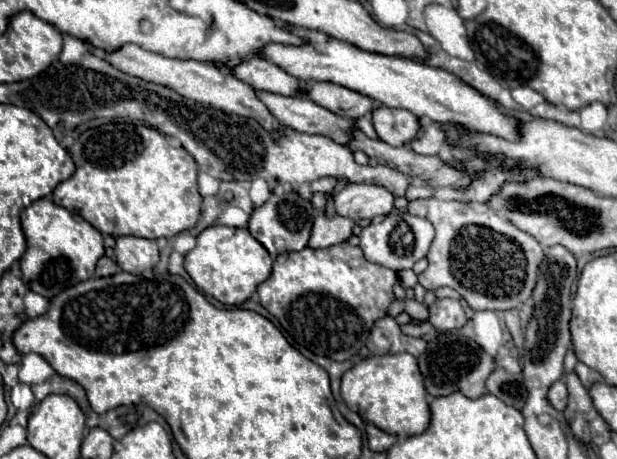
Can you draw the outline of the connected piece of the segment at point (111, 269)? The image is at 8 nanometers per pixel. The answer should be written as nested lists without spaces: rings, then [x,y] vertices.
[[[102,256],[100,260],[98,260],[98,264],[96,264],[96,276],[100,278],[100,276],[112,276],[112,274],[116,274],[118,272],[118,264],[112,260],[112,258],[108,258],[108,256]]]

